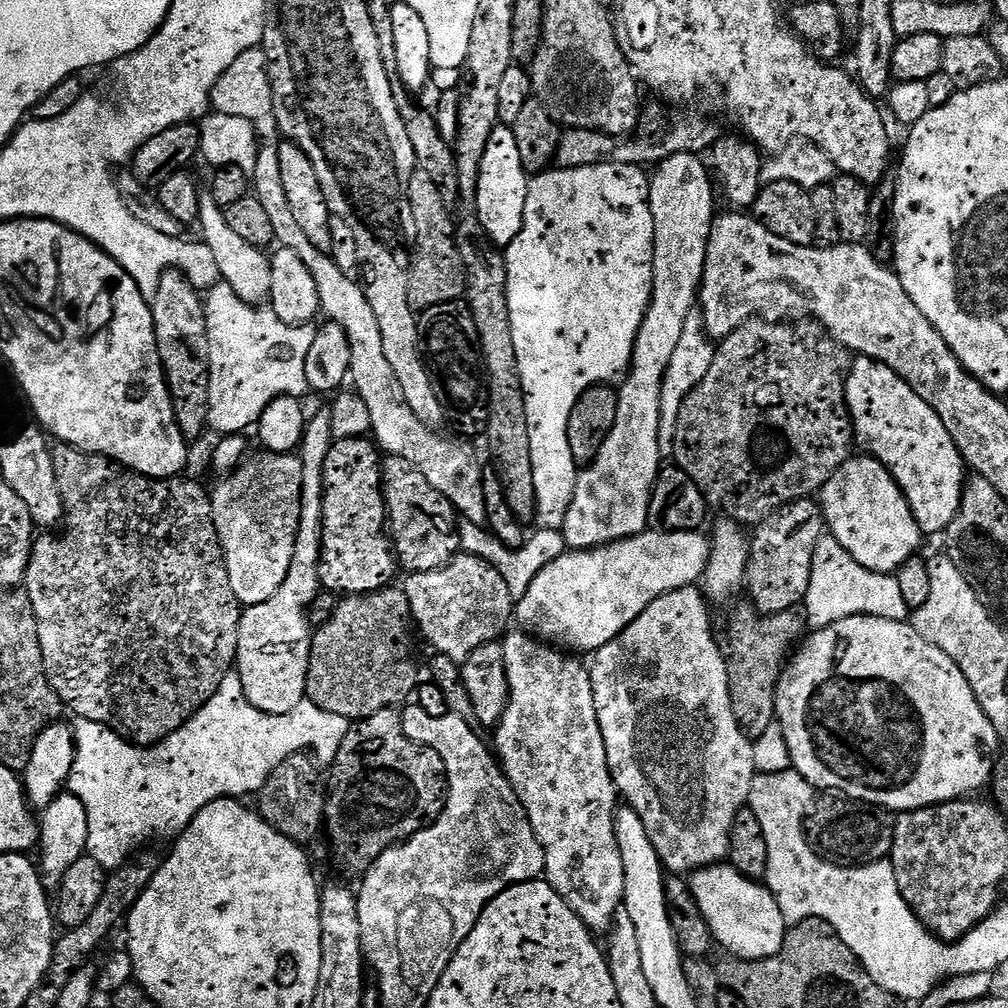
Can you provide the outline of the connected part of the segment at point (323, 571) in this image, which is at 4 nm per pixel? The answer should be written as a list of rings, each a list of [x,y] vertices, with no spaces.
[[[359,436],[333,440],[324,467],[324,525],[320,555],[320,586],[325,592],[361,596],[387,588],[398,561],[386,531],[382,452],[371,439]]]

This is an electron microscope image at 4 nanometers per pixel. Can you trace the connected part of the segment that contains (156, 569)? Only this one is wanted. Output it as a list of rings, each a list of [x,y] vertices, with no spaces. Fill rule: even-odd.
[[[60,444],[53,451],[52,465],[64,503],[63,523],[68,524],[69,532],[61,540],[52,536],[56,534],[37,535],[26,577],[26,591],[38,622],[38,638],[48,681],[60,695],[61,701],[77,712],[75,715],[79,719],[107,724],[123,740],[131,740],[133,744],[159,744],[171,732],[181,728],[207,700],[214,698],[218,686],[222,686],[222,678],[226,678],[226,674],[233,671],[236,662],[242,605],[230,584],[223,547],[220,545],[218,530],[215,529],[214,516],[211,513],[209,489],[204,489],[196,480],[184,480],[183,475],[172,476],[168,480],[152,480],[149,476],[139,476],[136,472],[121,468],[109,456],[93,456],[92,453],[72,448],[69,444]]]

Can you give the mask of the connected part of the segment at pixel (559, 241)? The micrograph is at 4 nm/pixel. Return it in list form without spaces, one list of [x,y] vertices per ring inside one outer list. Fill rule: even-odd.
[[[599,164],[581,168],[557,168],[545,170],[529,179],[529,194],[526,197],[525,220],[518,236],[504,252],[506,266],[506,294],[510,310],[510,330],[514,334],[514,354],[518,354],[518,374],[522,378],[522,390],[526,398],[526,422],[530,426],[530,462],[534,462],[534,494],[536,495],[537,529],[563,529],[570,502],[574,498],[574,486],[578,465],[570,454],[568,423],[570,414],[580,395],[595,384],[616,382],[627,373],[632,362],[634,342],[642,326],[644,316],[652,301],[652,267],[654,266],[654,214],[650,214],[648,186],[650,176],[643,167],[634,164]]]

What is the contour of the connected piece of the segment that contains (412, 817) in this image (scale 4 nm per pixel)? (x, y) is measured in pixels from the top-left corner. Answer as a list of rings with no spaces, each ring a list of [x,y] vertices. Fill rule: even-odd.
[[[396,708],[380,710],[378,714],[370,714],[370,718],[355,721],[348,729],[346,738],[342,742],[342,746],[336,755],[336,760],[330,766],[330,772],[332,772],[332,784],[330,780],[330,787],[326,792],[326,803],[324,806],[326,836],[328,832],[329,838],[336,843],[336,852],[340,855],[340,860],[344,863],[344,868],[348,872],[357,872],[357,874],[368,872],[370,866],[374,866],[374,862],[378,862],[378,858],[380,858],[387,849],[411,839],[411,837],[420,832],[421,829],[429,828],[444,812],[444,802],[448,799],[448,775],[446,774],[446,766],[442,762],[438,750],[434,750],[430,746],[419,744],[410,738],[406,738],[406,730],[402,726],[402,715]]]

